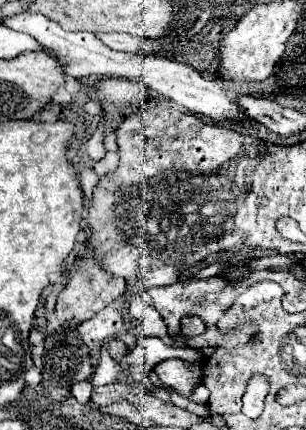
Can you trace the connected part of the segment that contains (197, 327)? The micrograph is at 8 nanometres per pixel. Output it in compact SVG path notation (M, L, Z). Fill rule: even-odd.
M194 319L182 321L182 335L196 335L196 333L202 333L202 331L204 331L202 321L194 321Z

